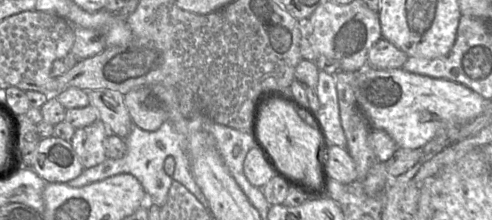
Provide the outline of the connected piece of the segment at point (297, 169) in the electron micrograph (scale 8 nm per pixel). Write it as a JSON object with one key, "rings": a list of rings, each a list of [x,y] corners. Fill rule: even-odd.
{"rings":[[[273,99],[261,109],[257,128],[262,145],[273,158],[278,170],[289,180],[298,183],[311,194],[323,189],[324,177],[320,165],[321,140],[318,132],[306,124],[288,103]]]}

